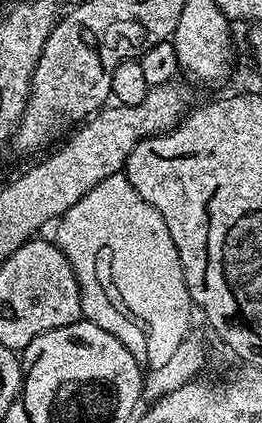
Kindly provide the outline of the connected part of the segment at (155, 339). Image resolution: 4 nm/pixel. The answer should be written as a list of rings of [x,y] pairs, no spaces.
[[[120,173],[89,189],[77,205],[59,216],[57,226],[59,228],[53,239],[65,253],[69,265],[73,265],[81,293],[82,318],[93,325],[101,325],[105,333],[113,333],[113,337],[117,337],[117,341],[121,341],[135,359],[145,363],[147,359],[148,368],[165,365],[165,361],[173,357],[177,345],[181,345],[183,338],[192,330],[193,304],[173,237],[169,237],[169,229],[161,213],[141,198],[126,174]]]

